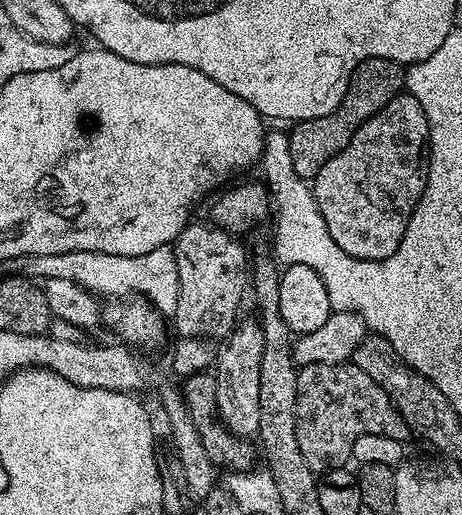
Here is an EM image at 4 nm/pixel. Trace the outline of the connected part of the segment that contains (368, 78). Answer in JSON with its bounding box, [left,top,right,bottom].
[289,58,405,178]

